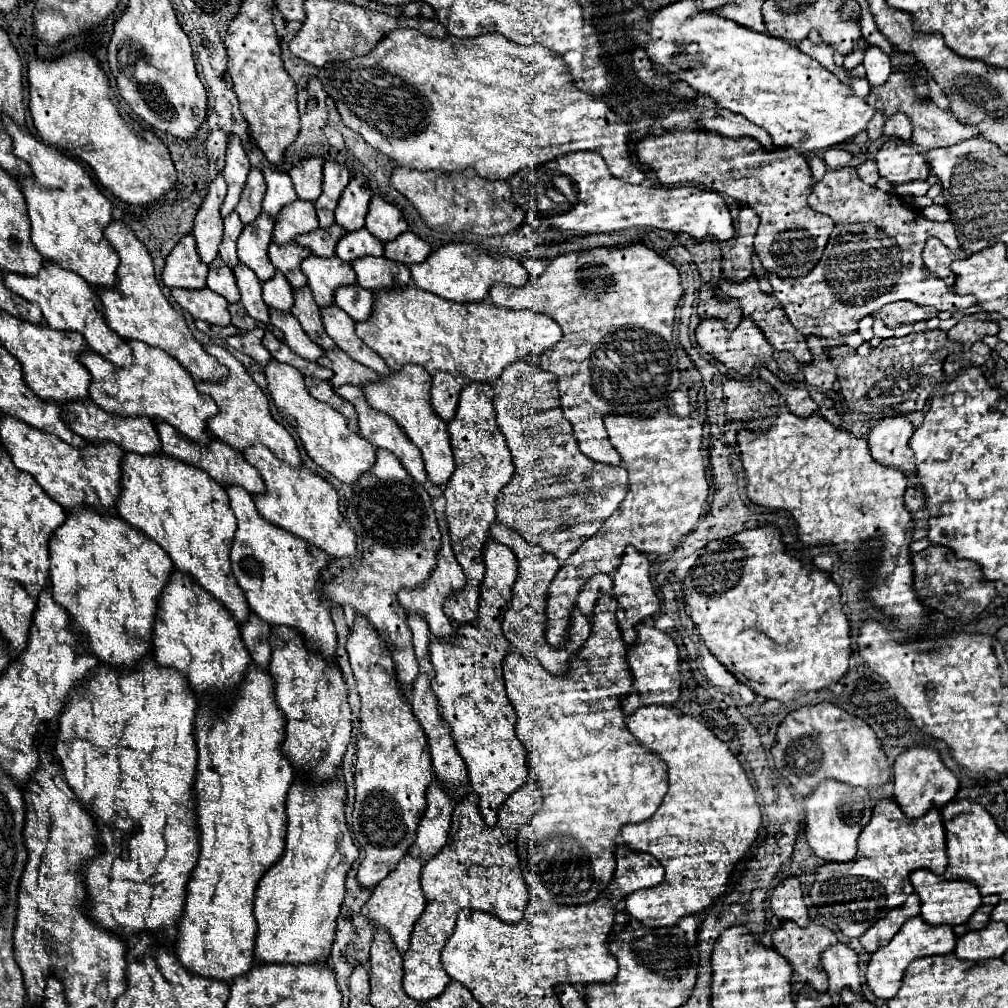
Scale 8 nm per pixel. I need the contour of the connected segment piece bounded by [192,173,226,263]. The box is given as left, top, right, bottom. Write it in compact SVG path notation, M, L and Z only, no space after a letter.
M222 173L216 175L216 179L208 185L208 193L196 213L192 235L198 245L198 255L204 263L212 263L218 255L218 245L222 237L222 217L220 217L220 205L226 197L226 181Z

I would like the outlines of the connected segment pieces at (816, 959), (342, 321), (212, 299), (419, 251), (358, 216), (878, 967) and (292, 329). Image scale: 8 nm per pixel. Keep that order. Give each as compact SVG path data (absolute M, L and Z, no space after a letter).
M782 923L774 933L772 933L772 945L778 953L782 953L782 957L788 959L788 963L792 965L794 969L794 977L792 981L797 985L812 985L818 993L824 993L828 991L828 977L822 969L822 963L820 963L820 953L824 949L828 949L830 945L836 945L838 939L836 935L822 927L822 925L816 925L816 923L810 923L806 929L800 929L796 923Z
M328 305L328 307L320 307L320 315L322 315L322 323L326 333L334 339L334 343L348 353L352 359L356 359L358 363L374 369L378 375L388 375L390 369L384 363L384 359L380 355L376 355L372 349L368 349L354 331L354 321L340 311L338 305Z
M208 287L204 289L170 289L174 301L186 309L194 319L202 319L212 325L230 325L228 317L228 301L210 291Z
M406 231L394 241L388 241L384 245L384 257L404 265L422 263L428 255L430 255L430 245L422 241L418 235L414 235L412 231Z
M356 173L348 187L344 189L338 207L336 207L336 223L346 231L358 231L364 227L364 219L368 213L368 203L372 199L372 191L368 187L368 179L364 173Z
M912 917L902 925L902 929L894 935L894 939L886 947L880 947L876 953L870 955L868 969L866 969L866 983L878 999L892 999L902 985L902 975L910 965L910 961L928 955L948 955L952 953L954 947L956 947L956 935L952 927L948 925L934 927L924 923L920 917Z
M270 307L270 323L284 333L284 341L290 345L290 349L296 355L300 355L308 361L316 361L320 357L322 349L314 341L310 341L310 337L304 333L300 323L290 313L276 311Z

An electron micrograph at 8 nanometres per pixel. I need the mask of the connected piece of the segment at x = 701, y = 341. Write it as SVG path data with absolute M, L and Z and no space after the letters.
M704 319L696 327L696 343L702 347L704 353L712 355L718 363L724 363L730 371L736 371L744 377L752 375L754 367L758 367L764 361L774 357L774 349L764 341L764 335L760 333L760 329L756 329L756 325L752 325L752 321L748 321L748 319L742 319L742 323L736 327L734 333L728 333L724 329L724 325L720 325L720 321Z

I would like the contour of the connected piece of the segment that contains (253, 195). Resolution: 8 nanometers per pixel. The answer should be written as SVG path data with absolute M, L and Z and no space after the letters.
M252 167L250 173L248 173L248 181L246 181L244 189L242 189L240 201L238 201L238 205L236 205L236 211L238 211L240 219L242 219L246 225L248 225L250 221L254 221L256 215L260 215L264 193L266 193L264 177L262 177L260 169Z

